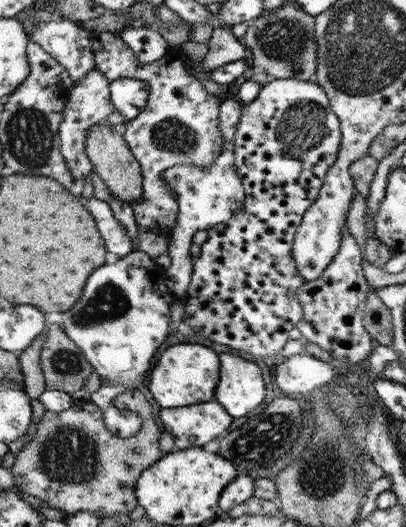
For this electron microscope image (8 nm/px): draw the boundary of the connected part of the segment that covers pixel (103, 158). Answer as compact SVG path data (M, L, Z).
M104 121L92 126L86 136L86 155L113 195L129 203L142 198L143 168L132 149L126 144L121 128L110 126Z

